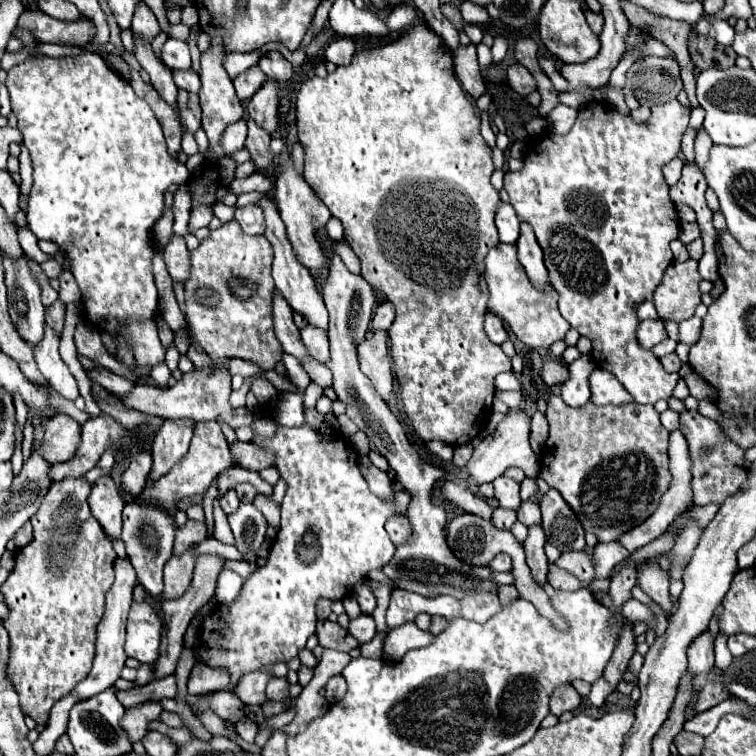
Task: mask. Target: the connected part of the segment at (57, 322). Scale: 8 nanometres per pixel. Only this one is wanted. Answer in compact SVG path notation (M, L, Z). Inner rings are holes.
M57 299L52 306L45 308L45 316L47 316L47 324L61 336L63 320L65 320L65 304Z

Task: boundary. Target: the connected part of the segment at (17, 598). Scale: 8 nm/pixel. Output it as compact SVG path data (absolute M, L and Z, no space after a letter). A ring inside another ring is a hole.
M85 476L65 478L49 486L41 498L39 510L31 518L33 542L19 550L15 568L1 586L5 604L9 606L9 618L3 622L11 638L9 678L19 694L21 710L33 716L39 724L47 722L51 706L69 694L85 674L89 674L95 654L95 628L105 610L105 594L115 580L113 562L117 560L117 554L113 550L113 542L103 534L101 524L93 518L87 506L89 492L91 484Z

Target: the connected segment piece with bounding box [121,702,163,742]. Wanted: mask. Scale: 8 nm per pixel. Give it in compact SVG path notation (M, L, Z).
M143 702L137 708L131 708L125 712L125 718L121 720L121 726L127 730L131 742L137 742L145 736L147 724L155 718L159 718L163 712L159 702Z

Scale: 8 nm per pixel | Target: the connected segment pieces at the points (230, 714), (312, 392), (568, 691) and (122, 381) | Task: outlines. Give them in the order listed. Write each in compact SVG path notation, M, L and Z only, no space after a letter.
M227 691L214 692L208 700L210 709L220 718L236 723L245 716L245 704L232 694Z
M311 382L309 386L307 386L307 390L305 390L305 408L313 408L315 406L315 402L319 400L323 396L323 388L319 388L319 386L315 386L315 382Z
M573 686L557 688L551 694L551 712L555 716L561 716L567 710L575 710L579 704L581 704L581 696L577 694L577 690Z
M97 366L93 372L89 372L97 382L101 382L101 386L105 388L105 390L109 390L109 392L113 392L113 394L117 394L117 396L125 396L135 384L131 382L131 380L127 380L127 378L123 378L123 376L119 376L119 374L113 374L113 372L109 372L107 368L103 368L103 366Z

